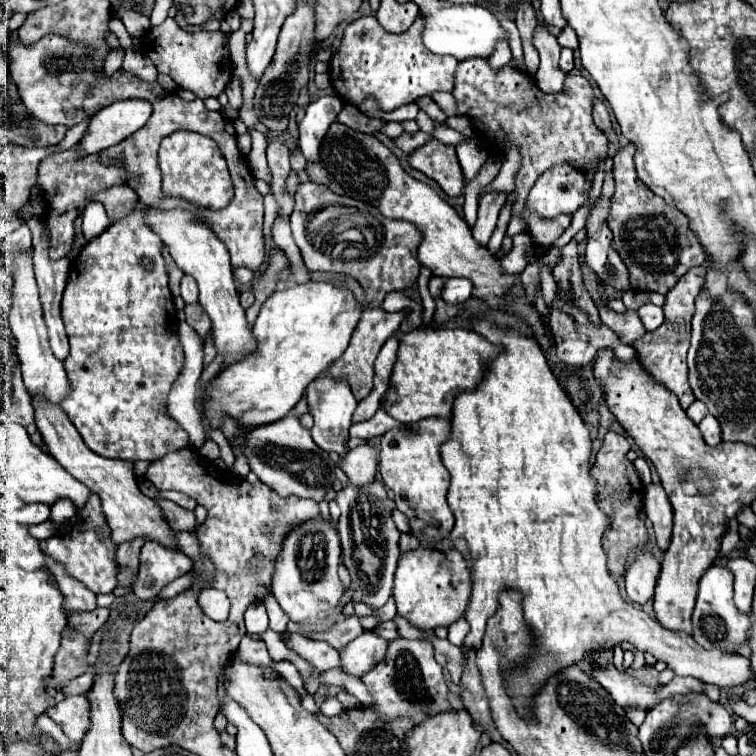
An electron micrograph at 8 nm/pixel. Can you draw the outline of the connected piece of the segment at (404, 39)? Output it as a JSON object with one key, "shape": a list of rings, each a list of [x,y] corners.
{"shape":[[[363,16],[345,28],[341,46],[331,58],[331,82],[339,98],[349,104],[359,104],[367,96],[375,96],[381,110],[391,112],[403,104],[415,102],[433,92],[453,90],[453,74],[457,60],[453,56],[437,56],[421,42],[423,20],[415,20],[413,28],[403,34],[391,34],[381,28],[375,16]]]}

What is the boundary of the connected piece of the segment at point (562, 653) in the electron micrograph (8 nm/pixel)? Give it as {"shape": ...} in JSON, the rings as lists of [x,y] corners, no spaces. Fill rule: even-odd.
{"shape":[[[483,316],[481,320],[473,320],[471,328],[491,344],[501,346],[503,352],[497,360],[489,362],[485,380],[481,380],[473,392],[461,392],[453,402],[451,434],[441,446],[443,466],[451,474],[447,502],[455,514],[455,528],[449,537],[436,543],[436,548],[440,551],[452,549],[455,538],[461,536],[469,544],[473,560],[473,592],[465,612],[471,630],[463,650],[467,652],[469,648],[481,646],[485,622],[497,610],[499,592],[503,588],[515,588],[525,594],[523,612],[535,634],[535,658],[521,668],[505,672],[507,692],[523,718],[531,714],[529,702],[549,676],[571,664],[581,664],[581,660],[593,662],[593,646],[599,644],[609,644],[613,648],[617,642],[631,642],[637,650],[651,652],[657,660],[665,660],[677,676],[693,676],[719,688],[745,686],[751,682],[755,676],[749,658],[715,648],[705,650],[691,636],[665,630],[657,620],[621,598],[617,582],[607,570],[607,556],[601,544],[609,518],[599,510],[593,494],[595,482],[589,474],[591,438],[585,422],[571,404],[567,392],[555,380],[537,340],[517,330],[497,326]]]}

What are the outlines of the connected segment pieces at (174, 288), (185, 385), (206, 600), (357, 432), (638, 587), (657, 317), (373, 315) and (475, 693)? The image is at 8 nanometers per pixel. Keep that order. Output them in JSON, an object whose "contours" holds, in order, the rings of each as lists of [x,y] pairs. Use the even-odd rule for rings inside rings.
{"contours":[[[[167,247],[162,250],[162,255],[166,261],[167,274],[169,274],[169,288],[174,298],[180,296],[180,282],[183,272],[177,268],[176,263],[172,259]]],[[[185,321],[179,322],[178,334],[181,344],[183,344],[183,352],[185,352],[185,366],[181,370],[181,376],[175,380],[173,388],[171,388],[171,394],[169,394],[169,404],[167,404],[167,410],[169,410],[169,416],[173,420],[177,420],[191,436],[191,446],[195,448],[201,448],[207,440],[205,436],[205,430],[203,430],[203,424],[201,424],[201,414],[195,406],[195,400],[197,400],[197,382],[201,378],[201,372],[204,369],[204,351],[203,351],[203,341],[196,334],[195,330],[187,324]],[[191,348],[191,350],[189,350]]],[[[203,590],[199,594],[199,606],[209,618],[225,620],[229,614],[229,598],[221,590]]],[[[377,410],[377,414],[371,418],[371,420],[365,420],[365,422],[359,422],[359,424],[353,424],[349,434],[355,436],[355,438],[363,438],[363,440],[373,440],[377,436],[383,436],[387,430],[391,428],[397,428],[399,422],[395,418],[391,418],[385,410]]],[[[639,550],[635,560],[625,572],[625,588],[627,596],[635,604],[645,604],[647,600],[653,598],[655,582],[659,578],[661,564],[659,560],[649,552],[649,550]]],[[[645,304],[637,312],[639,312],[641,322],[645,324],[647,330],[655,330],[655,328],[659,328],[663,324],[663,310],[659,306],[655,306],[655,304]]],[[[381,308],[377,310],[365,310],[361,314],[361,320],[351,336],[351,342],[347,346],[347,350],[343,352],[341,358],[337,358],[333,362],[333,366],[329,368],[329,372],[333,372],[331,376],[333,378],[339,378],[339,380],[347,380],[351,390],[353,390],[353,396],[357,400],[363,400],[371,390],[373,390],[373,362],[381,350],[381,346],[387,342],[387,338],[399,328],[401,320],[405,318],[403,312],[395,312],[395,314],[389,314]]],[[[467,654],[465,656],[465,666],[463,666],[463,676],[459,686],[463,688],[461,700],[465,710],[477,720],[477,724],[487,730],[487,726],[493,724],[491,720],[491,712],[489,712],[489,700],[485,696],[485,688],[481,682],[481,674],[475,666],[475,654]]]]}

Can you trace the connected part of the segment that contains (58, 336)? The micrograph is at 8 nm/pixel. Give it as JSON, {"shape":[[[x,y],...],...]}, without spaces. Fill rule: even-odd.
{"shape":[[[29,216],[25,220],[25,224],[29,226],[31,234],[33,234],[33,264],[35,264],[35,276],[37,276],[37,284],[39,284],[39,294],[41,294],[41,304],[43,304],[43,314],[45,314],[45,322],[49,328],[49,342],[51,342],[51,350],[59,360],[65,360],[69,354],[69,342],[67,342],[67,334],[61,322],[61,298],[63,298],[63,288],[67,284],[67,276],[69,276],[69,260],[51,260],[47,250],[49,250],[49,232],[45,232],[45,224],[41,222],[41,218],[37,216]]]}

